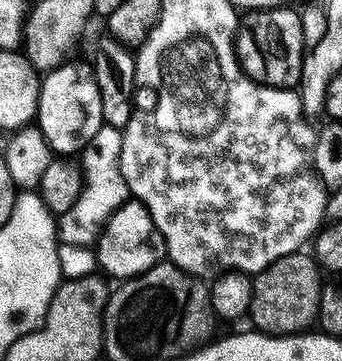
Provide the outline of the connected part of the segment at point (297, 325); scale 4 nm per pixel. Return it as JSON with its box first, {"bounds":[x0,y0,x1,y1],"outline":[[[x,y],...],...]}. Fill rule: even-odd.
{"bounds":[250,252,322,337],"outline":[[[307,252],[291,253],[266,267],[252,277],[252,298],[250,299],[250,321],[259,332],[273,337],[299,335],[311,330],[320,316],[320,291],[322,270],[315,256]]]}

